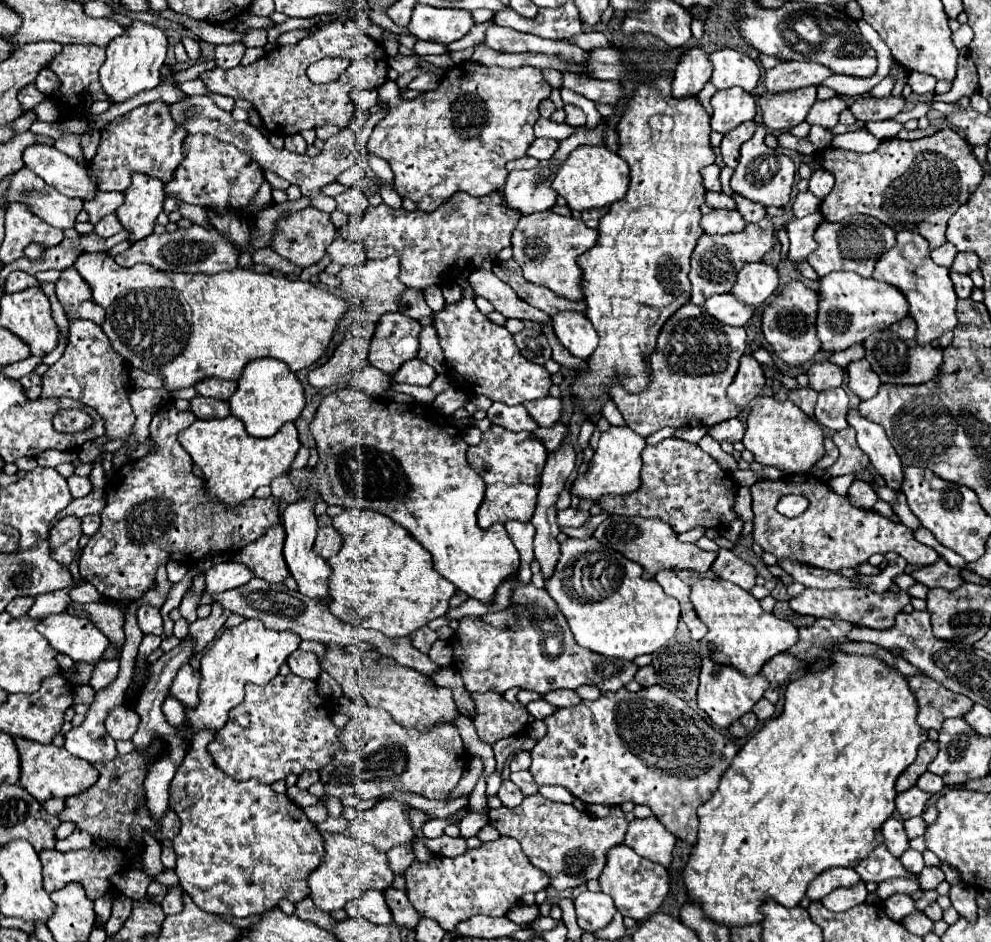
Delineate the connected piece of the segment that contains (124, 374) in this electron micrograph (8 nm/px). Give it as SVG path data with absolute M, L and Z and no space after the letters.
M69 320L69 342L63 356L49 366L43 374L43 392L41 398L73 398L85 406L91 406L105 420L105 438L125 440L131 434L135 424L135 414L129 404L131 378L127 362L111 348L101 326L95 326L87 320Z

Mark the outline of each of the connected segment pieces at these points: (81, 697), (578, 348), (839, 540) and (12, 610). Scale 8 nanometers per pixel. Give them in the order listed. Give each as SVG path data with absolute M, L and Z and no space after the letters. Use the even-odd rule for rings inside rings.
M89 684L87 686L79 686L79 688L75 688L73 702L75 704L89 704L93 700L93 694L95 694L95 690Z
M565 310L563 314L555 314L551 320L553 320L553 330L559 342L573 356L585 360L587 356L593 354L593 350L597 348L599 336L585 314Z
M787 474L783 480L775 482L755 482L751 486L753 494L753 542L765 552L777 558L795 558L795 562L807 562L807 566L823 568L829 572L841 572L857 568L869 560L873 554L897 552L911 566L931 566L939 560L939 554L917 542L913 530L905 524L891 522L873 510L863 510L851 506L845 496L835 494L825 482L811 474ZM787 494L799 494L809 500L809 508L799 518L781 516L775 506Z
M21 596L21 598L13 598L9 604L7 604L7 612L13 616L13 618L19 618L19 616L25 616L27 610L33 606L33 598L29 596Z

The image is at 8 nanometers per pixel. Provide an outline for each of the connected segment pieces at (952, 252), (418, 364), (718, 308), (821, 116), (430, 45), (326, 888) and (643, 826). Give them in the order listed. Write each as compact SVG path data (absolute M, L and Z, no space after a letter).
M945 242L943 246L931 250L933 262L939 266L945 266L945 268L951 268L951 262L955 260L955 256L957 256L957 250L955 250L955 246L951 246L951 242Z
M413 358L413 360L405 362L393 374L393 380L395 382L405 382L405 384L415 384L415 386L431 386L435 376L437 376L437 372L429 364L421 362L419 358Z
M717 294L715 298L707 298L703 308L707 314L719 318L719 322L729 326L743 326L753 314L751 306L735 300L731 294Z
M835 96L835 98L829 98L829 100L817 100L809 114L807 114L807 122L809 124L819 124L823 128L833 128L839 120L839 114L847 108L845 100Z
M416 40L414 51L419 55L442 55L447 54L446 46L436 42Z
M323 832L323 844L325 858L321 866L317 866L315 872L311 872L307 878L311 888L309 896L319 910L323 912L343 910L347 902L359 898L363 892L387 890L393 884L393 874L387 856L381 850L375 850L375 846L355 842L353 838L347 838L345 834L339 832Z
M635 818L629 822L627 834L625 834L625 844L633 848L639 856L645 856L651 862L669 866L673 858L673 846L675 846L675 836L665 830L665 826L655 818Z

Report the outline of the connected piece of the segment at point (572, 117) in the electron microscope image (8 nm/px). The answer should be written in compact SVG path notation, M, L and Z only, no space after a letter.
M565 104L565 114L567 114L567 124L569 126L585 126L585 112L573 104Z

